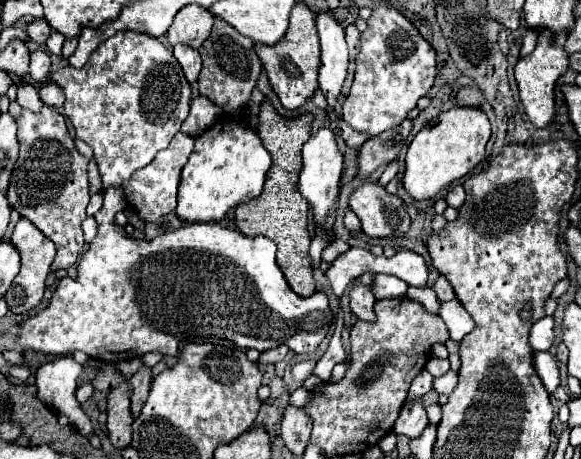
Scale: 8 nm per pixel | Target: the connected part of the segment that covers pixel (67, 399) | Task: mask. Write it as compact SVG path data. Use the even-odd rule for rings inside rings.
M64 356L38 368L36 386L42 402L46 402L58 416L68 416L70 425L82 436L90 438L94 436L92 423L76 400L77 380L82 372L82 364L74 362L72 356Z

